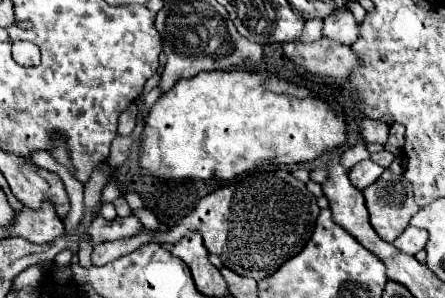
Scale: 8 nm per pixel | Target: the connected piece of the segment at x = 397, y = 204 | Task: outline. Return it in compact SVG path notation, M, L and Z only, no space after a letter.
M388 169L362 193L372 227L384 241L390 243L408 227L412 215L418 211L412 185L402 175L394 175Z

